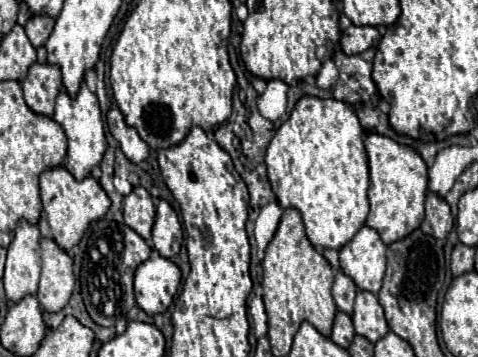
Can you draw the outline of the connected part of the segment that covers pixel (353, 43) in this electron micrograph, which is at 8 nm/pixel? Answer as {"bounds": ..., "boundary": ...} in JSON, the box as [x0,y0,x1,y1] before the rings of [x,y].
{"bounds":[341,26,379,56],"boundary":[[[349,26],[343,30],[341,34],[341,50],[349,56],[357,56],[363,54],[365,50],[371,48],[373,40],[379,38],[377,28],[373,26]]]}

